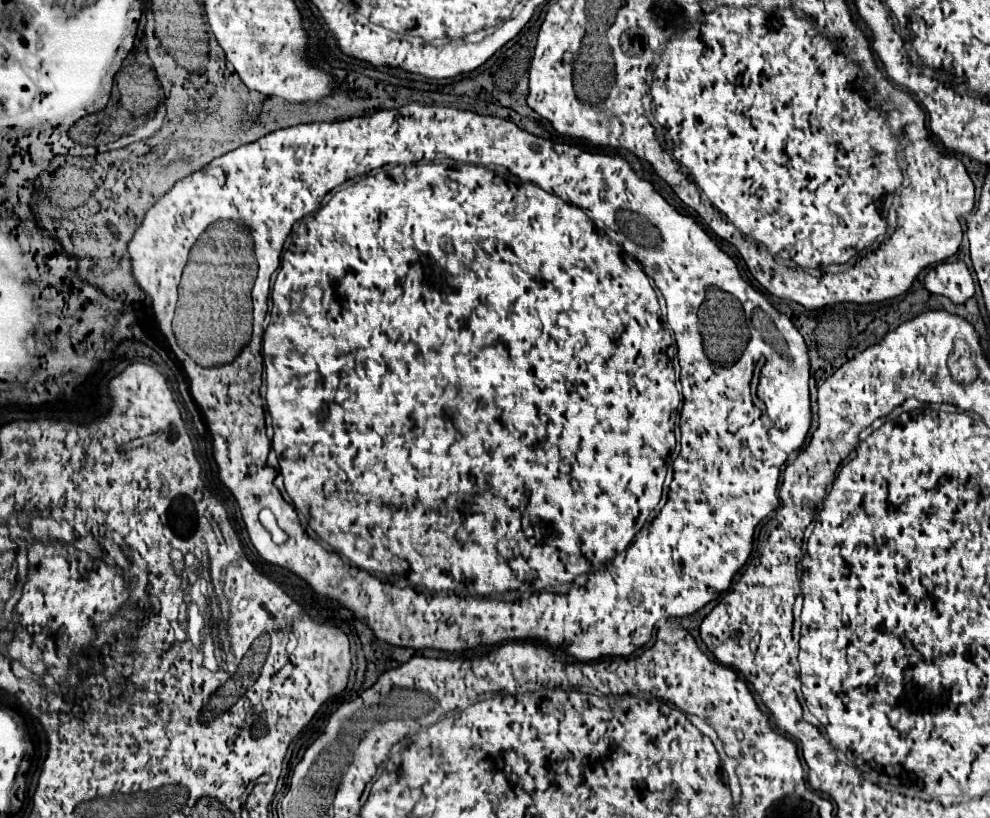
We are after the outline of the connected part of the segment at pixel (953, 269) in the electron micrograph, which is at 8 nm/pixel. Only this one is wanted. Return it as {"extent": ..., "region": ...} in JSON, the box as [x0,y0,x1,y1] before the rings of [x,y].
{"extent":[924,261,974,305],"region":[[[962,261],[938,263],[926,273],[924,287],[934,295],[948,297],[956,305],[974,297],[974,281]]]}

